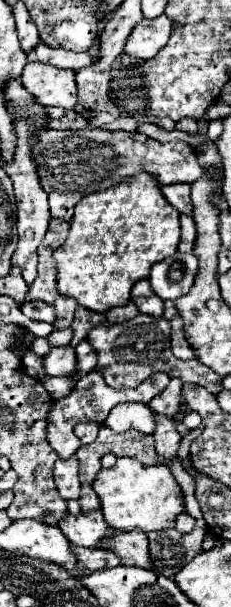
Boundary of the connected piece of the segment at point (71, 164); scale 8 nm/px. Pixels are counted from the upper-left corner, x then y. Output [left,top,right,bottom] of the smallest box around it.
[35,129,205,221]

